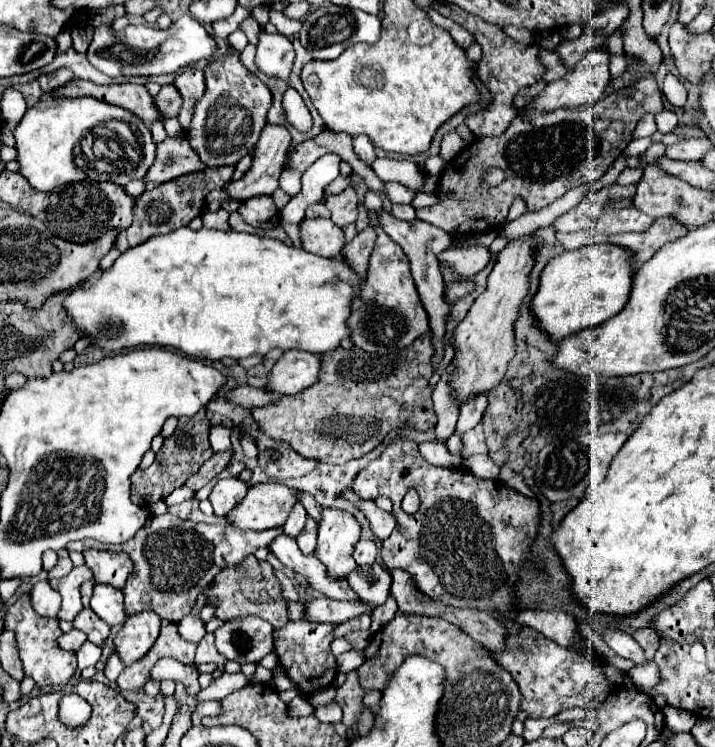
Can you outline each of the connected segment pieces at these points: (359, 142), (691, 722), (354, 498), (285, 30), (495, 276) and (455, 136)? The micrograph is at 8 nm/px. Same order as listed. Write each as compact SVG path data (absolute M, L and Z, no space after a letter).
M357 136L357 138L353 138L353 152L355 152L357 158L363 160L367 166L371 166L371 164L373 164L373 158L377 158L377 156L375 156L375 146L371 144L371 140L369 140L367 136Z
M666 706L662 710L666 727L674 731L690 731L697 721L691 712Z
M351 486L345 490L345 500L351 502L353 506L357 506L357 508L365 514L365 518L367 518L369 524L371 524L371 532L373 532L373 538L375 538L375 540L381 540L381 542L383 542L385 538L389 538L389 534L393 532L393 528L395 528L395 524L397 524L397 520L395 520L393 514L379 510L379 508L375 506L375 502L371 502L371 500L359 498L359 496L353 492Z
M271 12L269 18L271 18L271 24L275 24L279 28L279 32L285 34L285 36L295 36L301 30L301 22L289 20L281 12Z
M521 236L511 240L497 258L493 266L485 292L473 302L469 314L455 330L457 352L457 372L453 374L451 386L457 390L459 402L467 402L469 396L491 392L505 374L505 368L515 352L513 342L513 320L517 318L517 308L527 294L527 274L533 268L533 240L529 236Z
M451 130L443 136L441 140L441 156L445 160L453 160L453 156L457 156L457 152L461 152L461 148L465 148L461 136L457 130Z

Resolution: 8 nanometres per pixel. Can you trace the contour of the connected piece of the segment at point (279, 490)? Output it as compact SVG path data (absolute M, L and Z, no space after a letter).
M279 482L255 484L247 496L229 512L227 520L241 530L265 530L285 524L295 504L295 490Z

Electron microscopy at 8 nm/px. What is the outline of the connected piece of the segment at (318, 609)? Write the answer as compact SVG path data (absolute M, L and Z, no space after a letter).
M317 598L305 604L303 610L303 620L307 622L333 622L333 624L341 624L351 620L353 616L359 616L363 612L373 612L371 606L363 604L363 602L337 602L331 598Z

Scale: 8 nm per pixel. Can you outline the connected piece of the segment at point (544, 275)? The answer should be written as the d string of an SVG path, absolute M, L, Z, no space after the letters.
M593 244L583 246L579 250L565 250L553 260L547 262L539 276L539 288L535 296L531 298L531 314L535 318L535 324L541 332L545 332L553 342L563 340L569 334L575 334L579 330L585 330L589 326L597 326L609 318L613 318L617 312L623 310L633 282L633 268L631 268L631 252L625 248L613 246L613 244Z

